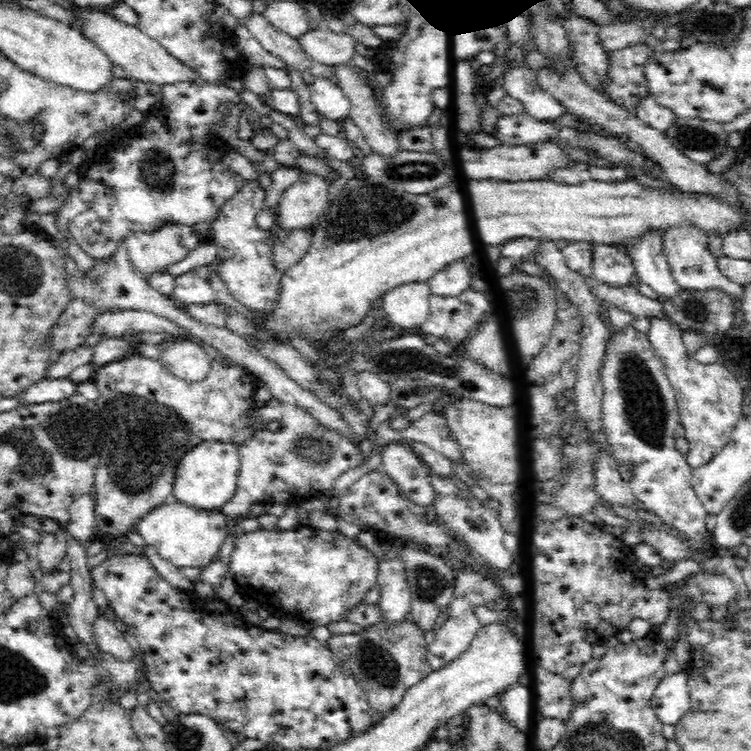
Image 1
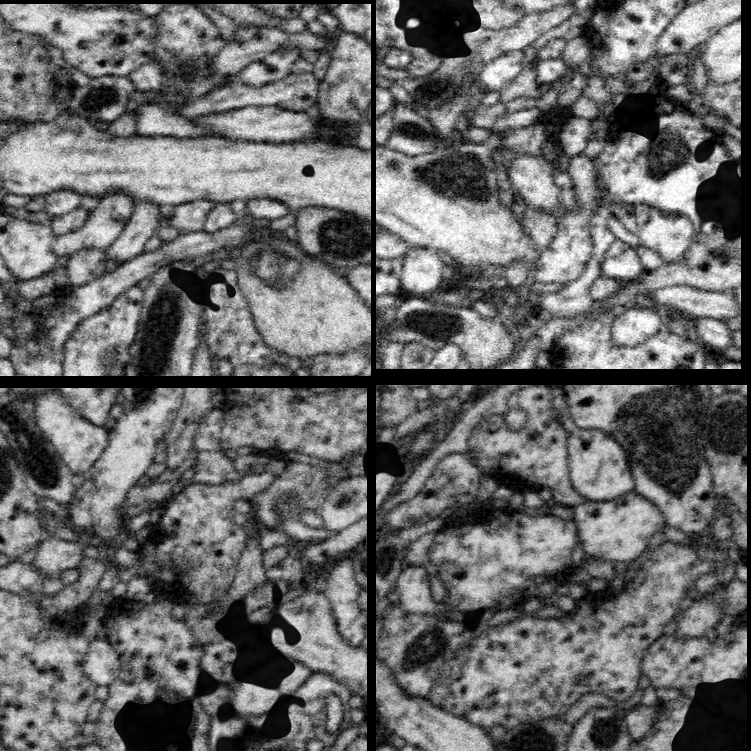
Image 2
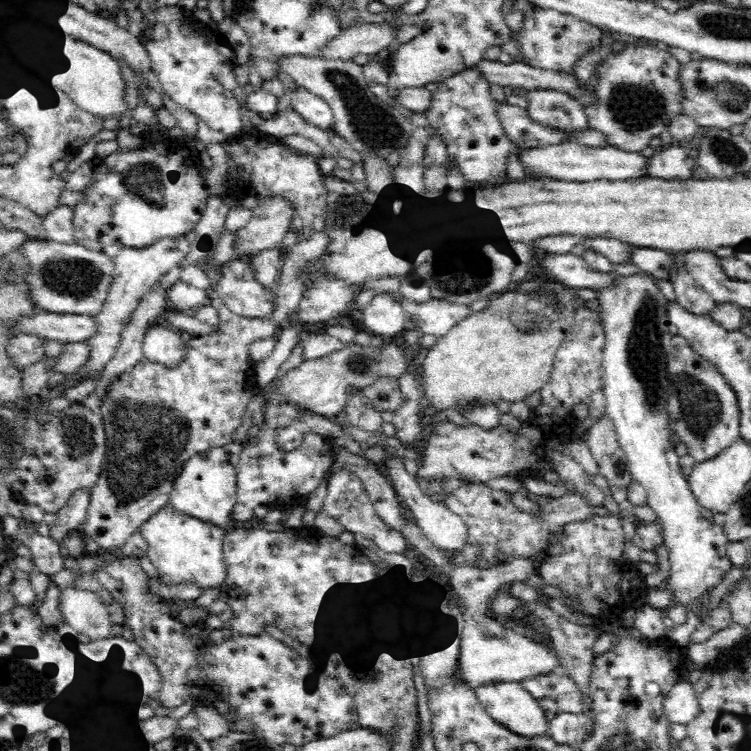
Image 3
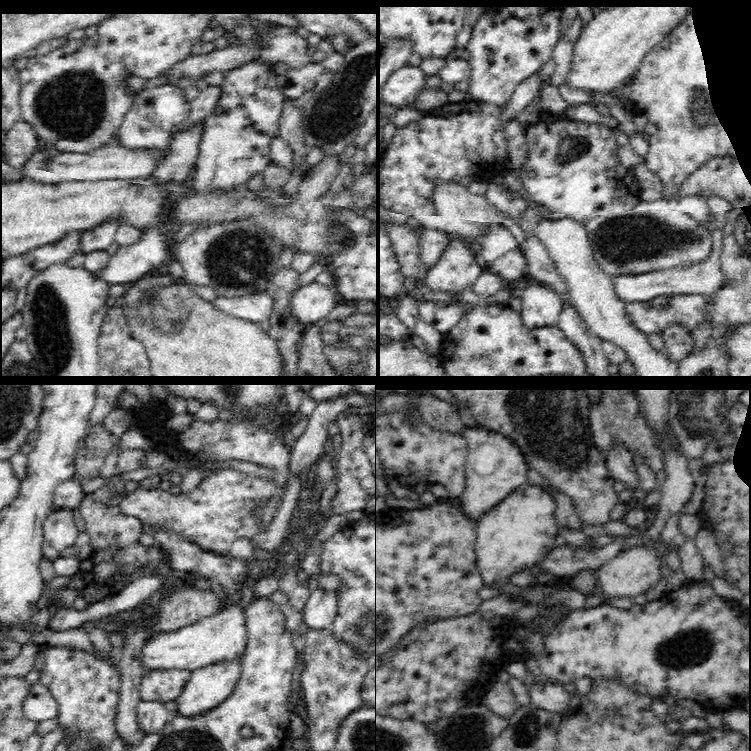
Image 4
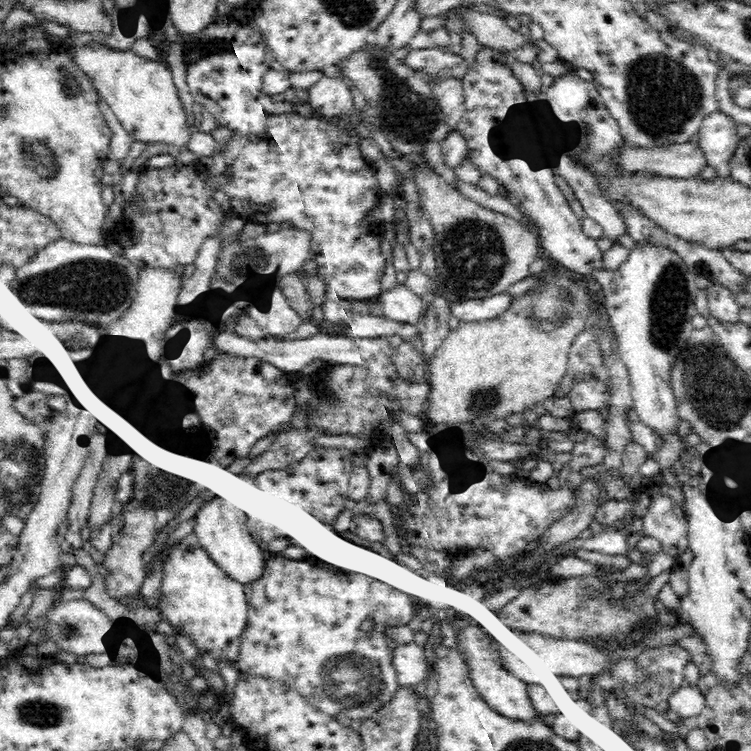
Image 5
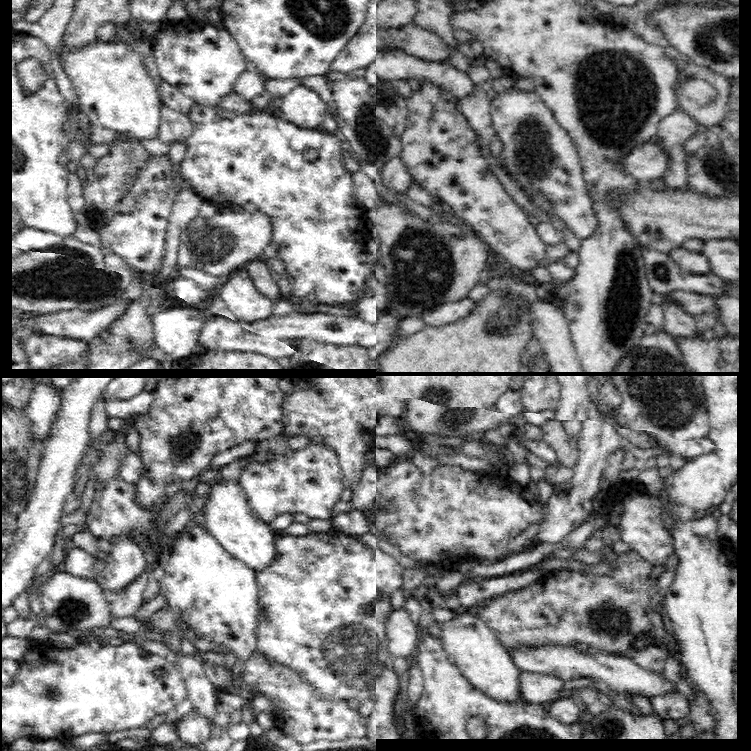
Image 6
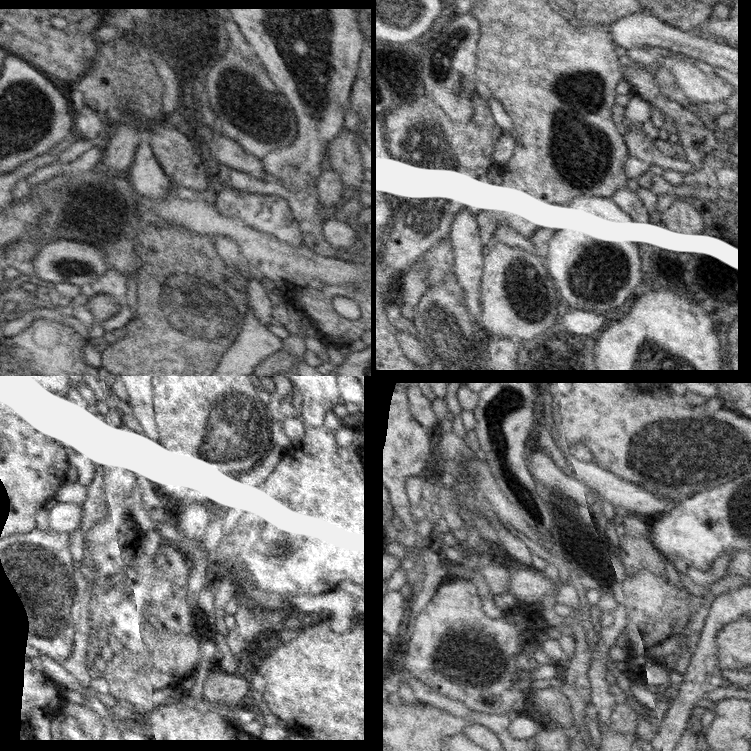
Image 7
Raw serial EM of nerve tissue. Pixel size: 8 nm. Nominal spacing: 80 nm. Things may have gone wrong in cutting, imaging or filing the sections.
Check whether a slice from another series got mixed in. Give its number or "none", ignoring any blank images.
7

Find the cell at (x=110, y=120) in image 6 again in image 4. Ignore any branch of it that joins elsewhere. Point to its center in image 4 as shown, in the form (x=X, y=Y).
(x=609, y=47)

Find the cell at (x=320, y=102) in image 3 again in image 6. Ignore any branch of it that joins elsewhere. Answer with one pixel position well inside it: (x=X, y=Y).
(x=304, y=108)

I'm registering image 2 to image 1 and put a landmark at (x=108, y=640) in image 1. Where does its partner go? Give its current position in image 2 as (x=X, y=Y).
(x=690, y=631)

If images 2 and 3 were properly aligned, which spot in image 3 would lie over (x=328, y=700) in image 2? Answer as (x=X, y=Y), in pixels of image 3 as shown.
(x=457, y=725)

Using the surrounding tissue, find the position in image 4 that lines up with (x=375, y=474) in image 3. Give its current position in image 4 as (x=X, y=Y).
(x=327, y=454)

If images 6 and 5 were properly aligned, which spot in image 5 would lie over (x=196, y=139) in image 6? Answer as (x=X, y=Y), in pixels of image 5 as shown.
(x=230, y=159)

